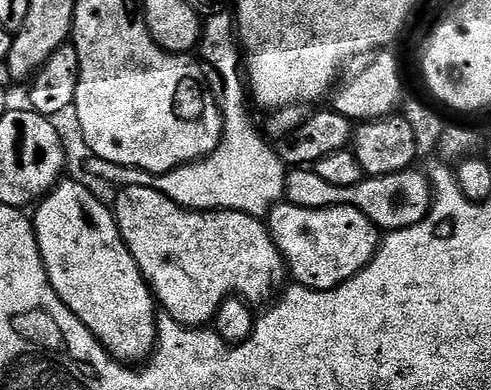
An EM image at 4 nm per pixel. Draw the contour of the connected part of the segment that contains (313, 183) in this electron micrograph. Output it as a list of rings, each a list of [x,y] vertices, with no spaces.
[[[296,167],[289,172],[284,192],[287,204],[297,205],[299,209],[325,209],[335,205],[352,205],[366,219],[375,223],[381,231],[414,227],[426,219],[432,209],[432,182],[427,176],[419,173],[419,168],[404,169],[394,175],[381,177],[365,176],[354,187],[334,187],[334,183],[326,183],[312,167]]]

